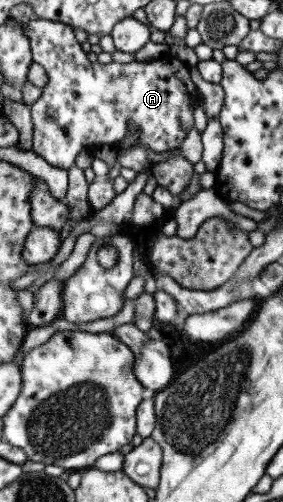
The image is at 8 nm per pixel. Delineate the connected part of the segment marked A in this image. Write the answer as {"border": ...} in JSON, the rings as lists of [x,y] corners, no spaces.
{"border":[[[32,17],[23,24],[23,34],[28,38],[31,61],[38,63],[44,71],[48,82],[41,88],[40,96],[28,107],[32,121],[31,150],[50,166],[67,171],[73,165],[76,155],[82,150],[102,144],[116,147],[126,135],[128,121],[138,126],[138,138],[132,145],[144,145],[156,152],[170,151],[179,148],[188,130],[194,126],[192,109],[194,102],[200,98],[192,80],[189,66],[182,61],[174,60],[173,66],[159,58],[149,62],[131,61],[106,64],[90,61],[87,54],[76,42],[73,29],[61,22],[52,22]]]}

